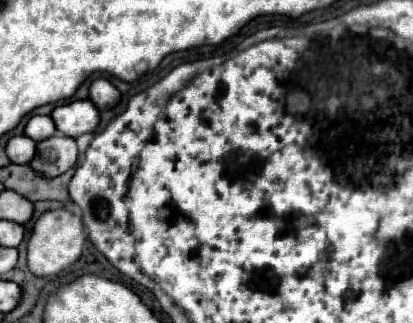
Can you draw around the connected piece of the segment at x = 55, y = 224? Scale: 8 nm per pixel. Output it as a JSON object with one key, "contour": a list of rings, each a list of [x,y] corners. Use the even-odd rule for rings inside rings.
{"contour":[[[63,208],[43,212],[37,218],[37,222],[33,224],[33,232],[31,232],[31,238],[27,242],[29,270],[35,276],[59,274],[61,270],[69,268],[81,256],[85,238],[87,238],[87,234],[85,234],[85,228],[83,228],[83,222],[81,222],[79,214],[73,214],[73,212],[63,210]]]}

